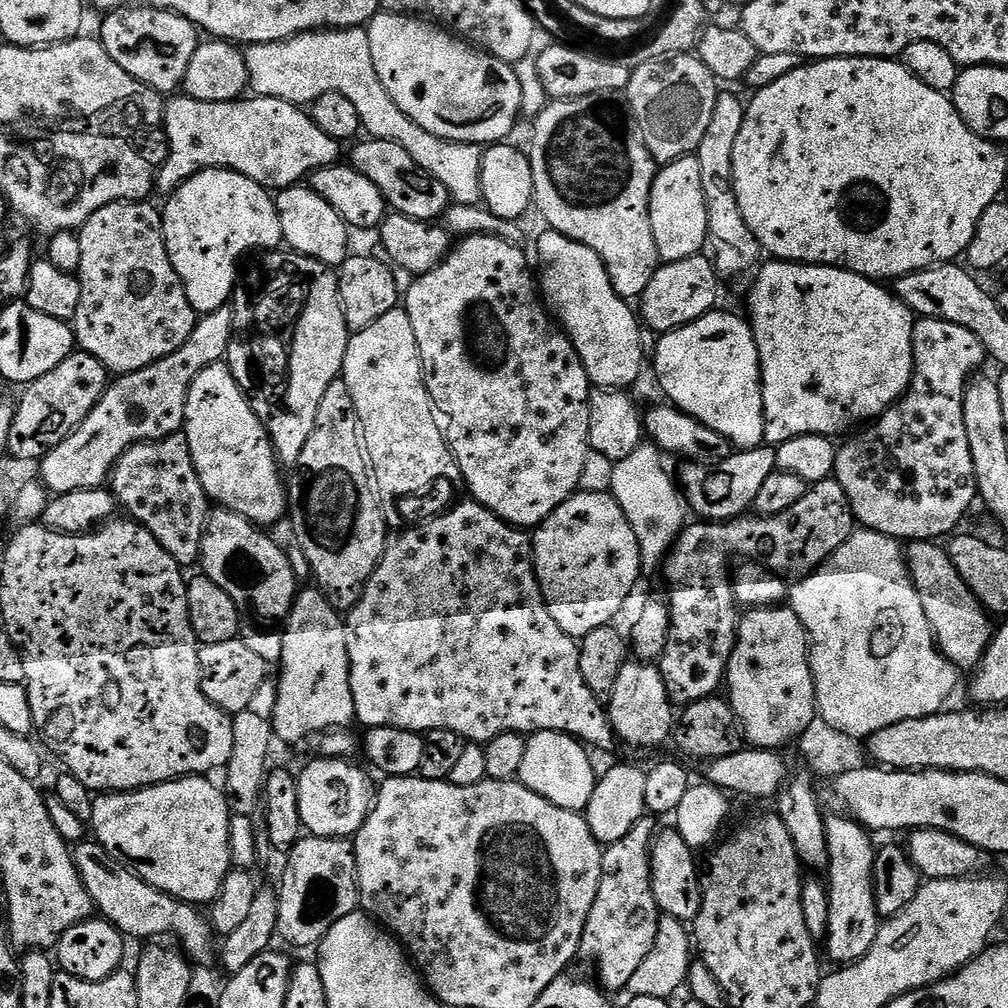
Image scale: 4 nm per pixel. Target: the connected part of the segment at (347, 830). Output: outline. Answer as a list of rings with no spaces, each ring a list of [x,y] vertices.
[[[315,758],[304,769],[298,772],[298,814],[302,814],[304,832],[342,840],[355,837],[358,829],[366,822],[374,803],[374,783],[352,760],[334,760],[331,758]]]

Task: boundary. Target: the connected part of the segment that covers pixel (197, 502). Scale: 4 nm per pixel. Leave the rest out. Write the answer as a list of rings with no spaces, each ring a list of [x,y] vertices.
[[[183,434],[167,436],[164,440],[145,440],[142,444],[130,445],[112,467],[110,491],[117,505],[121,509],[125,508],[128,511],[125,513],[131,519],[143,524],[150,534],[154,534],[154,538],[164,547],[166,554],[170,554],[170,558],[174,558],[174,562],[178,562],[181,569],[188,570],[191,564],[200,564],[204,531],[210,515],[210,501],[198,478],[194,458],[188,449],[188,440]]]

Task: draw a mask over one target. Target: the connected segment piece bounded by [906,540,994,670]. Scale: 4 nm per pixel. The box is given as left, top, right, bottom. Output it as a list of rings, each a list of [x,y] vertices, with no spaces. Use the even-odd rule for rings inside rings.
[[[930,540],[911,541],[906,548],[906,563],[912,576],[912,585],[922,602],[922,610],[926,610],[936,647],[956,669],[975,669],[992,640],[994,624],[988,621],[989,613],[976,599],[970,586],[966,586],[958,570],[954,570],[947,547]]]

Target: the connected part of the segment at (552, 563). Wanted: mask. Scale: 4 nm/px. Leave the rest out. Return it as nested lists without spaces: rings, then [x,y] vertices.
[[[577,491],[576,495],[572,496],[566,502],[562,502],[562,506],[558,506],[558,510],[554,510],[554,514],[550,514],[550,518],[546,518],[542,523],[540,523],[540,527],[535,529],[530,543],[532,546],[532,562],[536,566],[536,580],[540,584],[540,593],[544,596],[544,606],[550,610],[550,618],[554,618],[554,622],[558,622],[558,626],[562,626],[562,630],[567,636],[583,638],[586,634],[590,634],[590,630],[598,630],[602,626],[612,624],[613,621],[615,621],[615,616],[623,610],[624,603],[628,600],[628,595],[635,590],[636,583],[640,580],[642,565],[640,563],[640,547],[638,546],[638,538],[634,538],[634,530],[626,518],[626,514],[622,510],[622,506],[618,506],[618,502],[612,496],[611,491]]]

